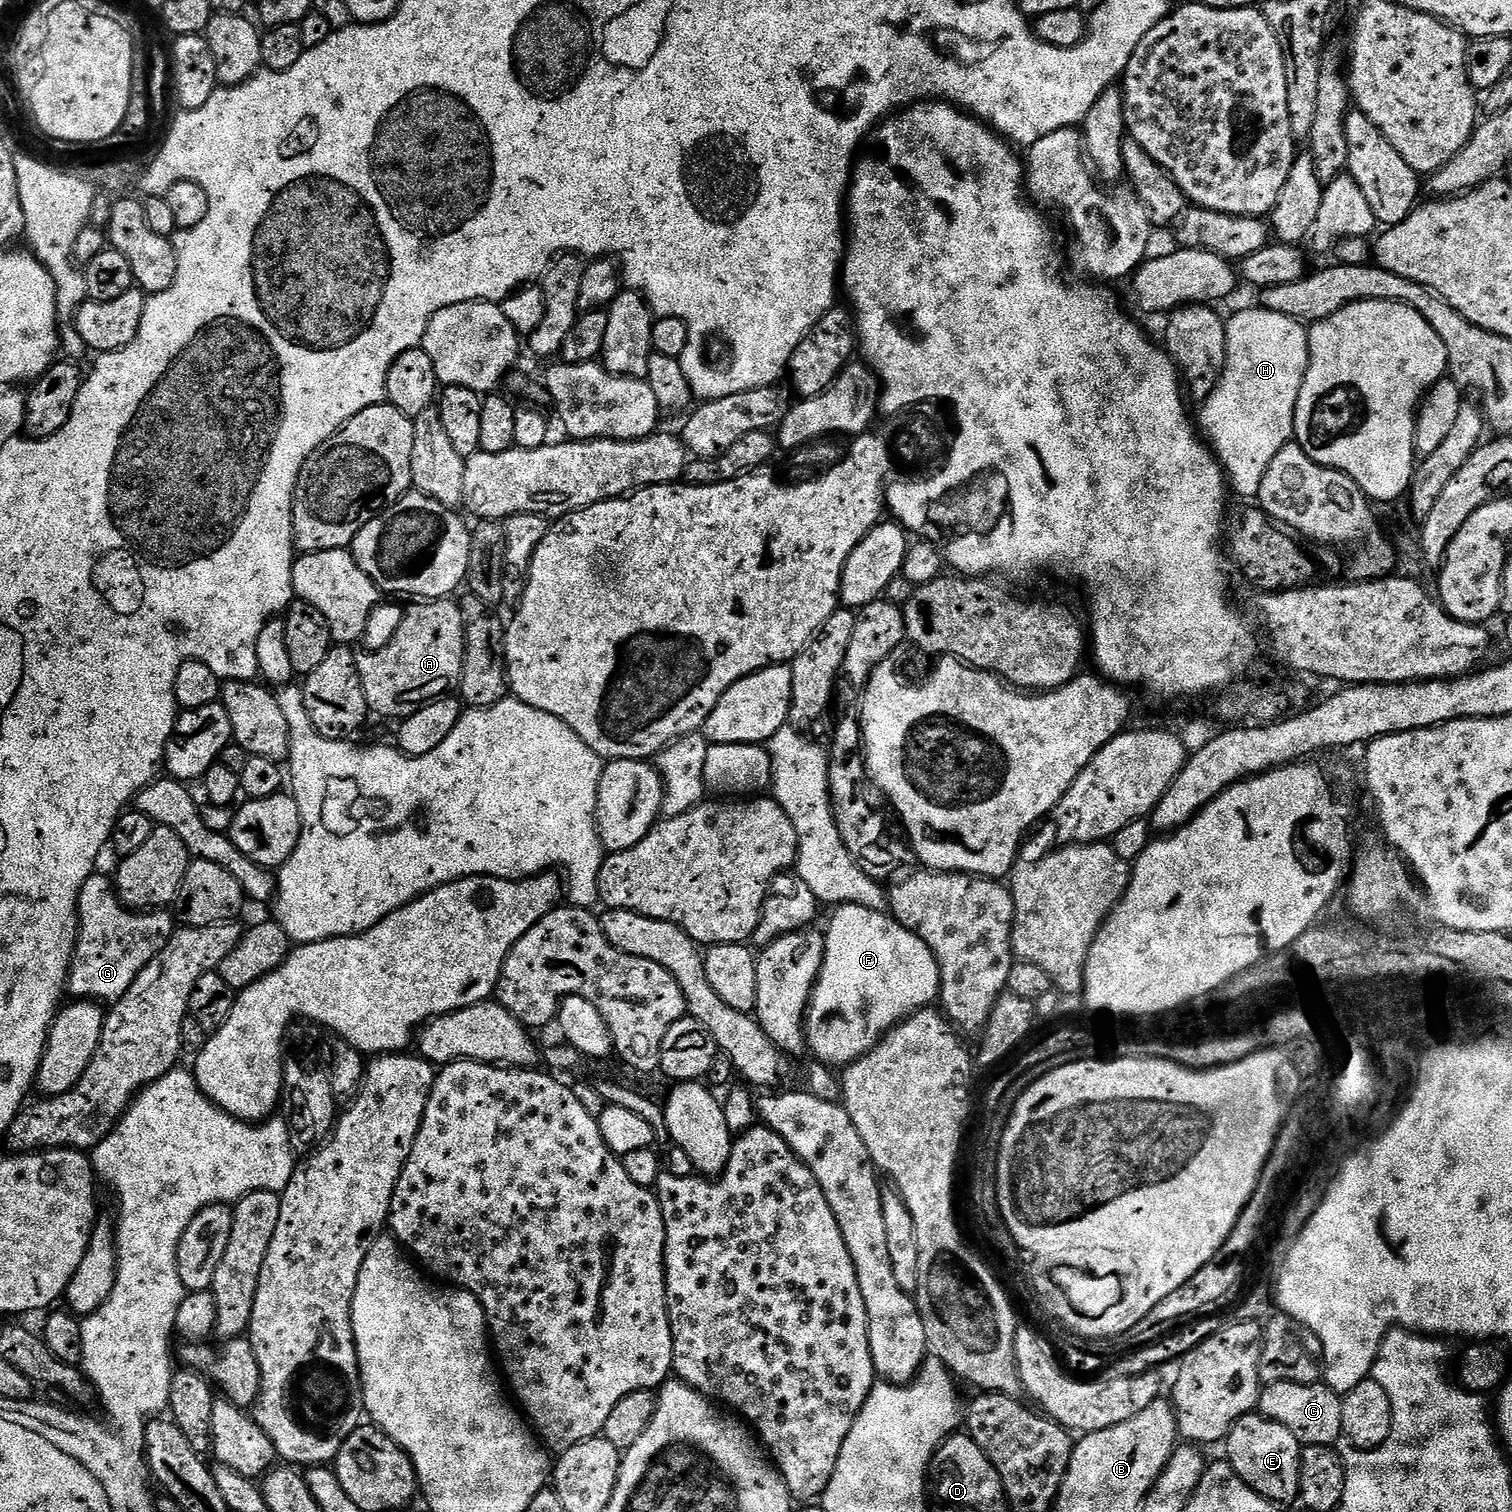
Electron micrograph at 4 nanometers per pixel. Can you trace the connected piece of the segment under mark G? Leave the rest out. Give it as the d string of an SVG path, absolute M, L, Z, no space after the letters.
M95 872L83 883L77 908L76 951L69 968L69 993L80 1000L113 1003L124 996L138 974L167 946L176 931L176 920L167 909L135 910L124 907L115 893L113 881Z

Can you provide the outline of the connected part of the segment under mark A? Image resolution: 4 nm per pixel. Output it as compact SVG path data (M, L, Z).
M455 599L416 602L412 609L400 620L392 641L381 652L361 655L358 660L362 690L366 694L369 713L380 716L403 718L411 715L418 706L425 705L437 697L451 693L460 683L464 665L464 619L459 603Z

